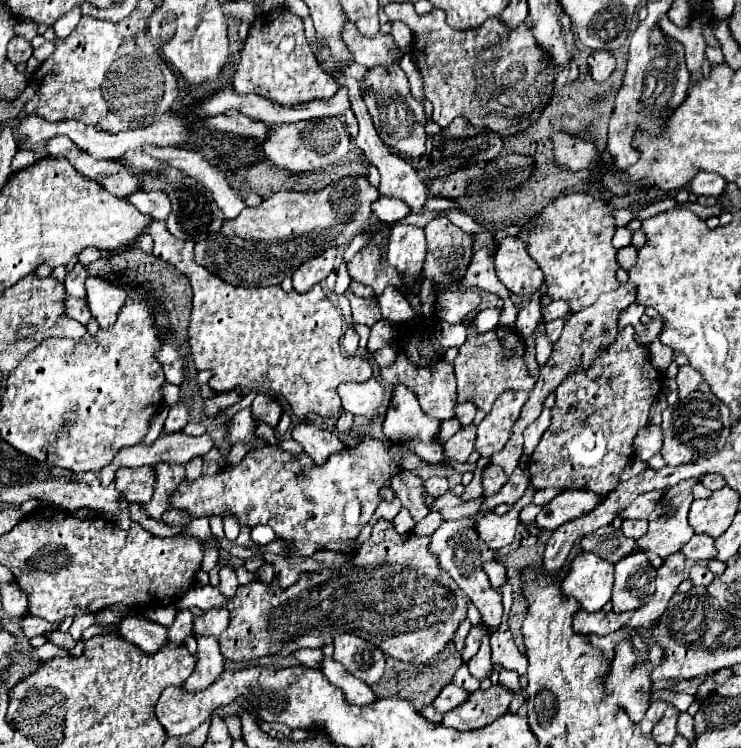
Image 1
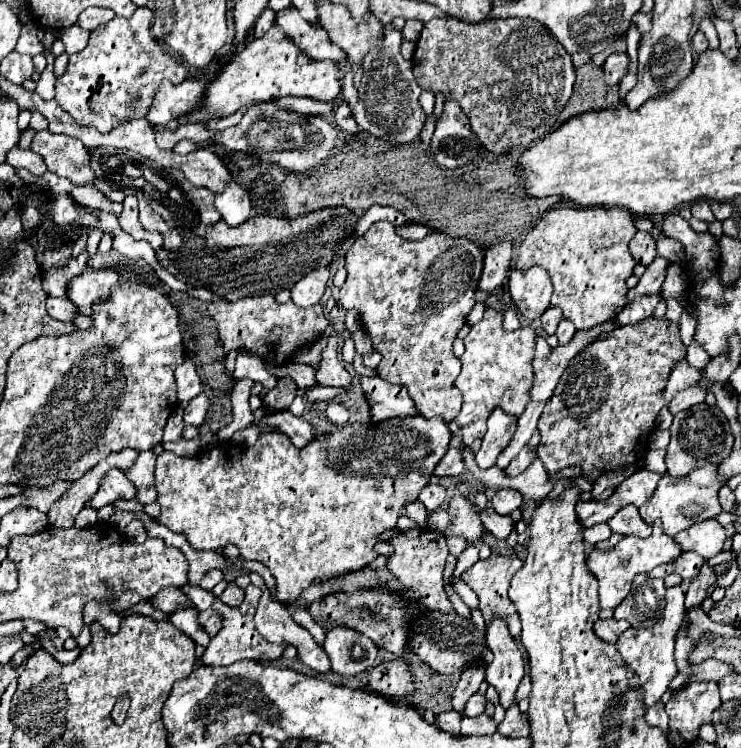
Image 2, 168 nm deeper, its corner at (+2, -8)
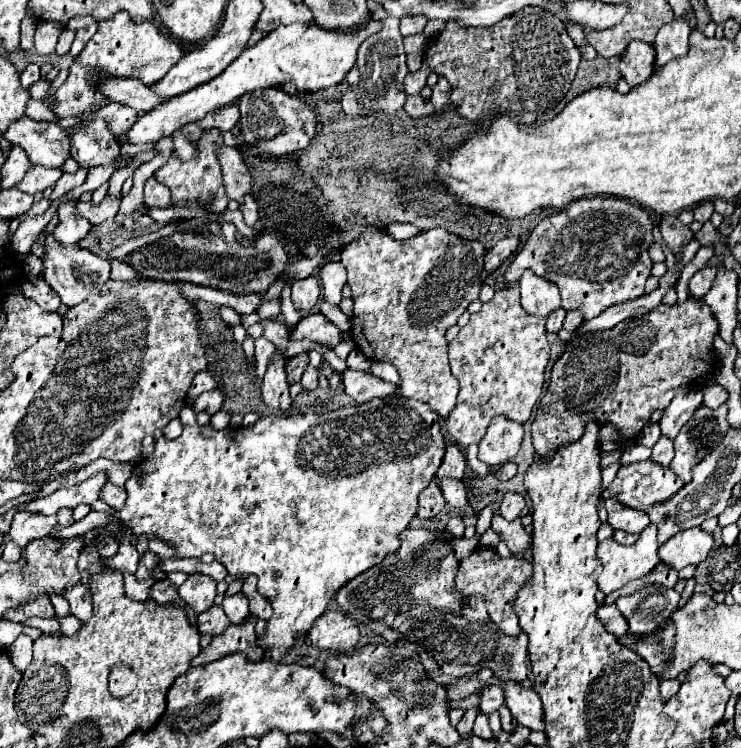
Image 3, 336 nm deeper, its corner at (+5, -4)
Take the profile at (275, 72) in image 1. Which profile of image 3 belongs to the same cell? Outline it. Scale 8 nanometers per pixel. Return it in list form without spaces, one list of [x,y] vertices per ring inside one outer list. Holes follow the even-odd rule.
[[[370,19],[368,23],[360,25],[356,33],[336,33],[328,29],[320,29],[316,23],[312,25],[282,25],[268,33],[262,41],[258,41],[254,47],[248,47],[242,51],[242,55],[224,69],[218,77],[212,81],[206,81],[204,85],[198,85],[196,89],[182,93],[178,97],[172,97],[164,101],[164,105],[148,111],[142,115],[126,133],[130,143],[156,143],[158,139],[172,135],[178,127],[192,123],[196,119],[202,119],[212,109],[232,105],[234,99],[242,97],[244,93],[250,93],[260,87],[282,87],[284,83],[296,85],[300,91],[320,91],[328,89],[332,85],[338,85],[346,73],[356,63],[358,47],[364,39],[380,31],[380,21]]]

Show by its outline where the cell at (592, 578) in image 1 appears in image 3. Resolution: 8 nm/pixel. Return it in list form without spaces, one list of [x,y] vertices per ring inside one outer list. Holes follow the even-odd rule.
[[[648,525],[636,545],[628,547],[614,539],[604,539],[598,543],[596,553],[604,563],[604,571],[598,577],[598,589],[608,595],[628,581],[648,575],[660,563],[656,525]]]

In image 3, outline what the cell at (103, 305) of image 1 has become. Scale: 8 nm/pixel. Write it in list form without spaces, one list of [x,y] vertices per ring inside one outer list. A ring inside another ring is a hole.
[[[52,235],[44,237],[44,277],[46,281],[52,285],[52,289],[60,295],[62,303],[68,307],[74,307],[78,303],[82,303],[90,293],[102,289],[102,285],[108,281],[110,275],[110,263],[106,259],[100,259],[98,255],[80,249],[78,245],[72,247],[64,247],[60,245]]]

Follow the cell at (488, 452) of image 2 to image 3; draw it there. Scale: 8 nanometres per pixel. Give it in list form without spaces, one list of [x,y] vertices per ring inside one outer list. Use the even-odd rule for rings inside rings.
[[[504,417],[492,419],[486,435],[478,445],[480,447],[478,459],[488,467],[508,463],[512,457],[516,457],[522,443],[522,435],[524,435],[522,423],[514,423]]]

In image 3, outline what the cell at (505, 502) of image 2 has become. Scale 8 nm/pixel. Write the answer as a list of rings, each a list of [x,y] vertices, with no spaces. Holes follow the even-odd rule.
[[[506,493],[504,499],[502,499],[502,503],[500,503],[500,515],[502,515],[504,519],[512,521],[512,519],[520,517],[520,513],[522,513],[524,507],[526,507],[526,501],[524,501],[522,495]]]

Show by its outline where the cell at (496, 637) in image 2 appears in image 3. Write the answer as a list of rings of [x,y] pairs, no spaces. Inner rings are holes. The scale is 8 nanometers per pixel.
[[[502,681],[500,687],[506,693],[506,705],[516,721],[532,731],[544,731],[540,697],[530,689],[524,689],[518,681]]]

